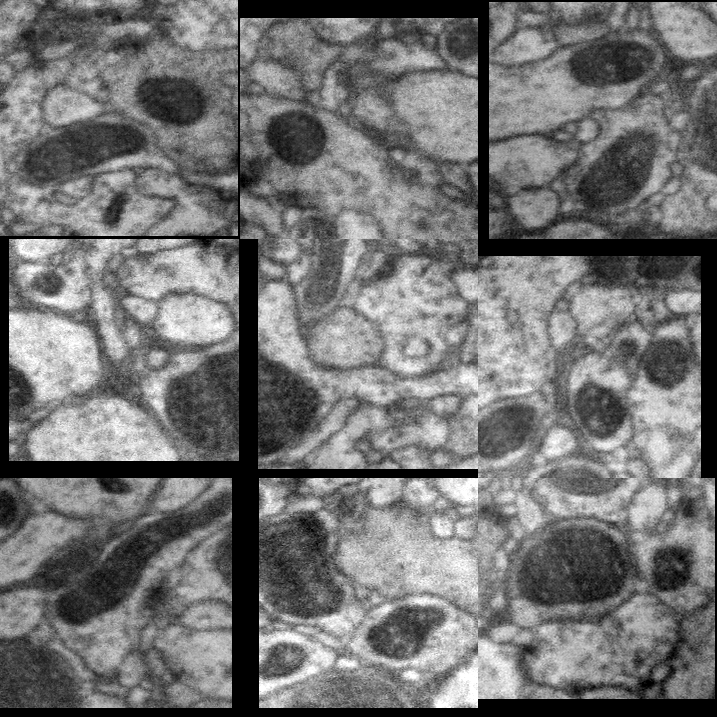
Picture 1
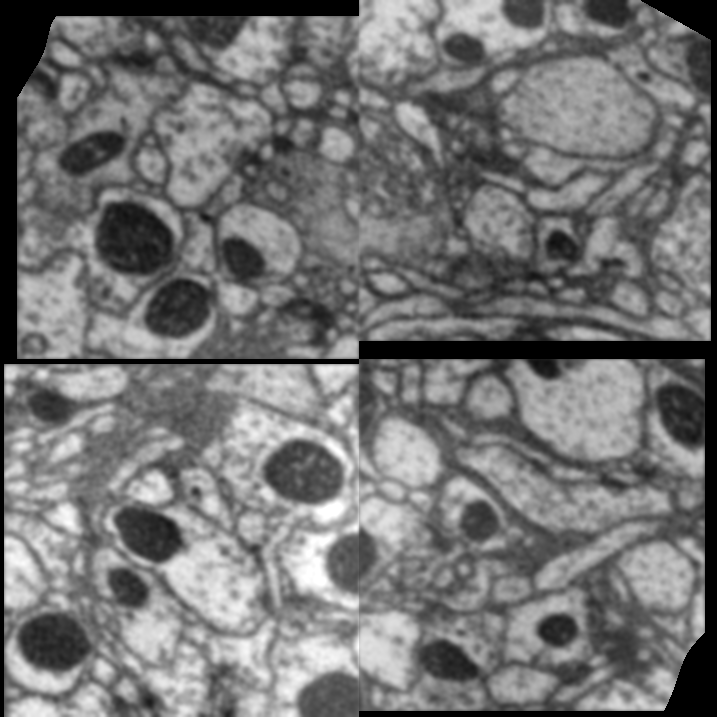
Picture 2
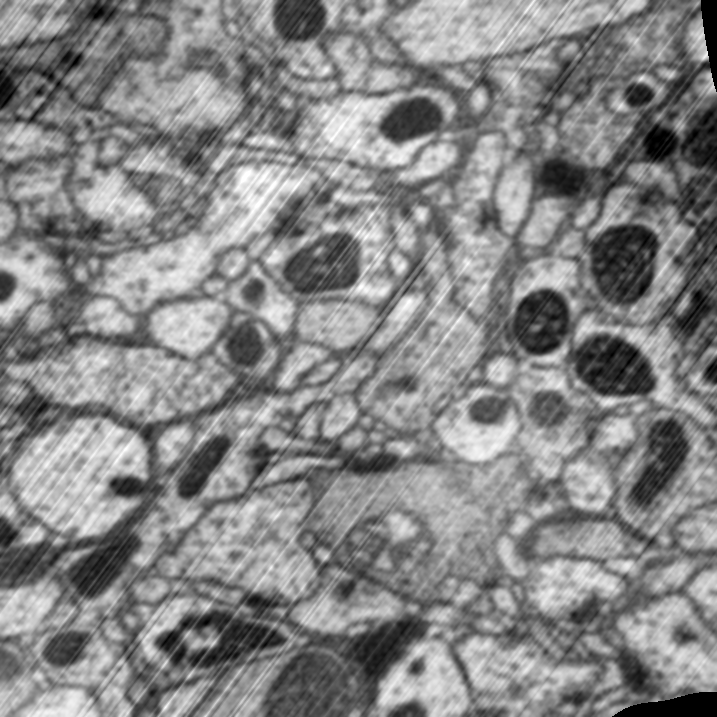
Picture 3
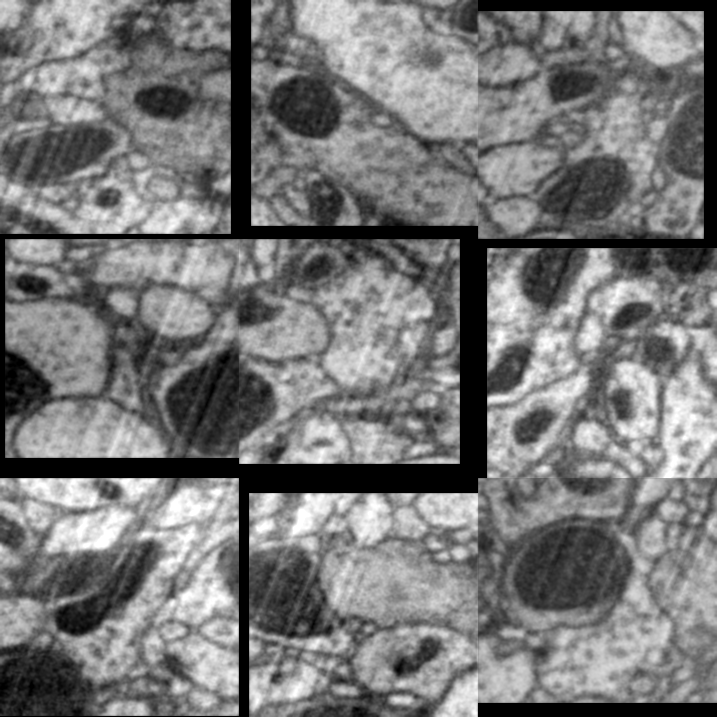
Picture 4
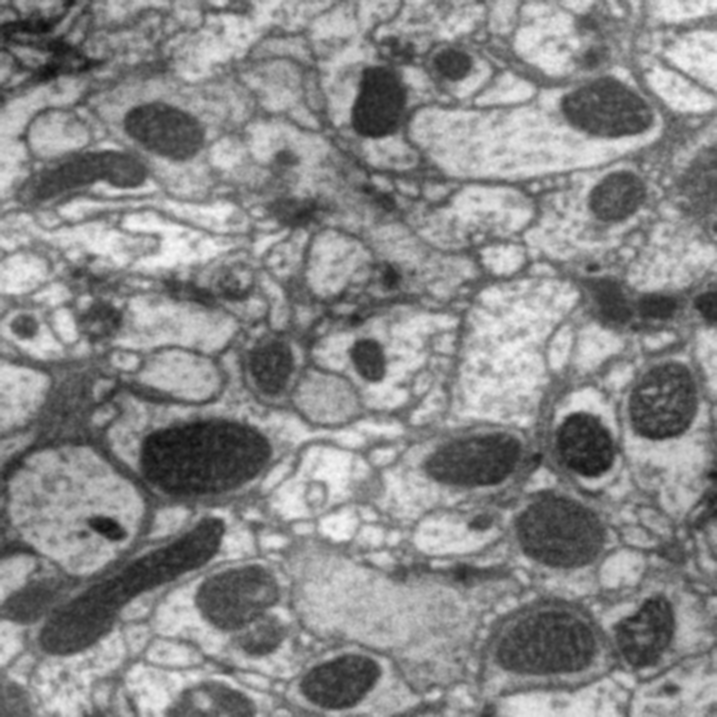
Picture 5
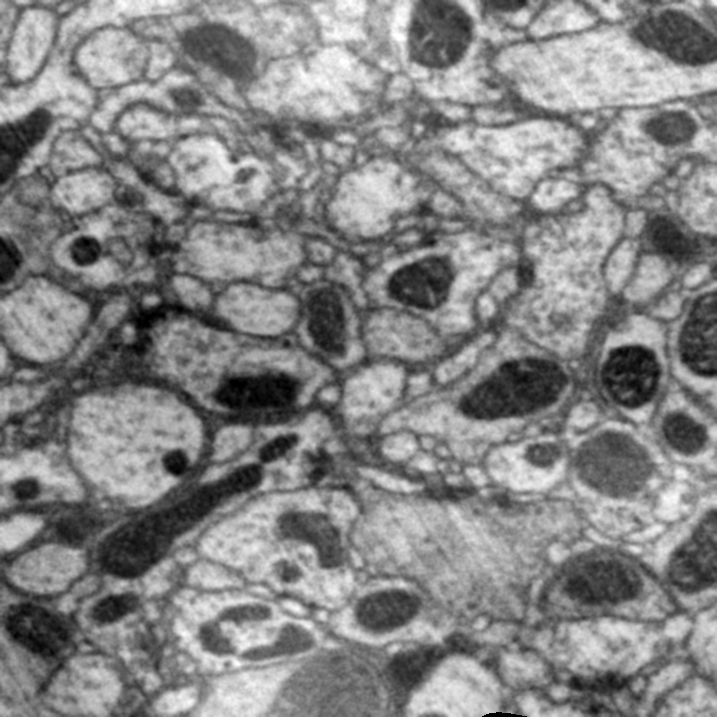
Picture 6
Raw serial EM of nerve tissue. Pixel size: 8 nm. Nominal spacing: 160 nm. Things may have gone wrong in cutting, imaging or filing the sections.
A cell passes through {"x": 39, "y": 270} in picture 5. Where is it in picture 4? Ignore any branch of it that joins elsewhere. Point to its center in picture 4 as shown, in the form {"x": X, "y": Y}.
{"x": 40, "y": 243}

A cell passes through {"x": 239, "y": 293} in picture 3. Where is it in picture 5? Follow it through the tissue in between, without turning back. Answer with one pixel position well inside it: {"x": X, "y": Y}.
{"x": 280, "y": 313}

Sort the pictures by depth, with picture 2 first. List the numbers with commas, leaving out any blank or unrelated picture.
2, 3, 6, 5, 1, 4

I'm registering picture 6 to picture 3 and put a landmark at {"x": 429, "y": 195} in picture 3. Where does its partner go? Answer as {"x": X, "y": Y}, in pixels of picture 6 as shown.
{"x": 533, "y": 230}

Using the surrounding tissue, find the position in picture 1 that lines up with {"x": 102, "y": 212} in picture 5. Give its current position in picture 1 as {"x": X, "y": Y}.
{"x": 113, "y": 180}

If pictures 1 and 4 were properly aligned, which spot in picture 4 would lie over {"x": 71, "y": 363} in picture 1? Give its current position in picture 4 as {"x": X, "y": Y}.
{"x": 66, "y": 360}

